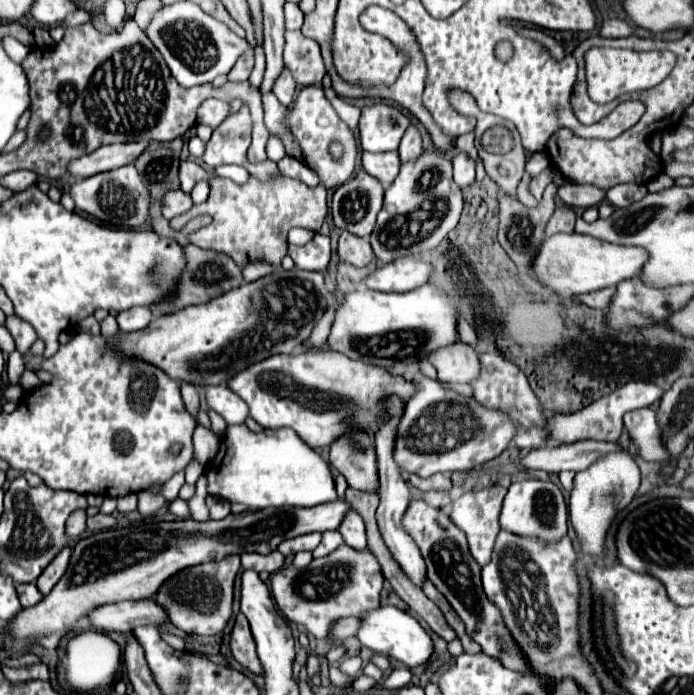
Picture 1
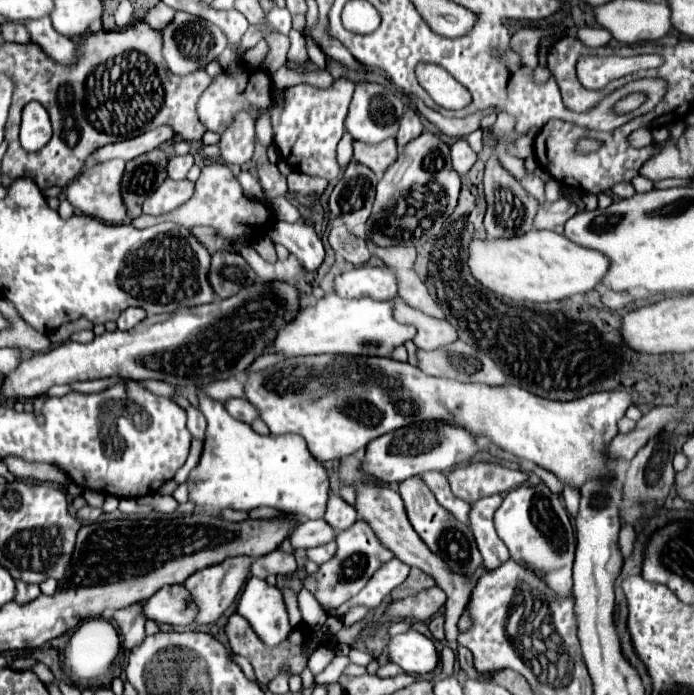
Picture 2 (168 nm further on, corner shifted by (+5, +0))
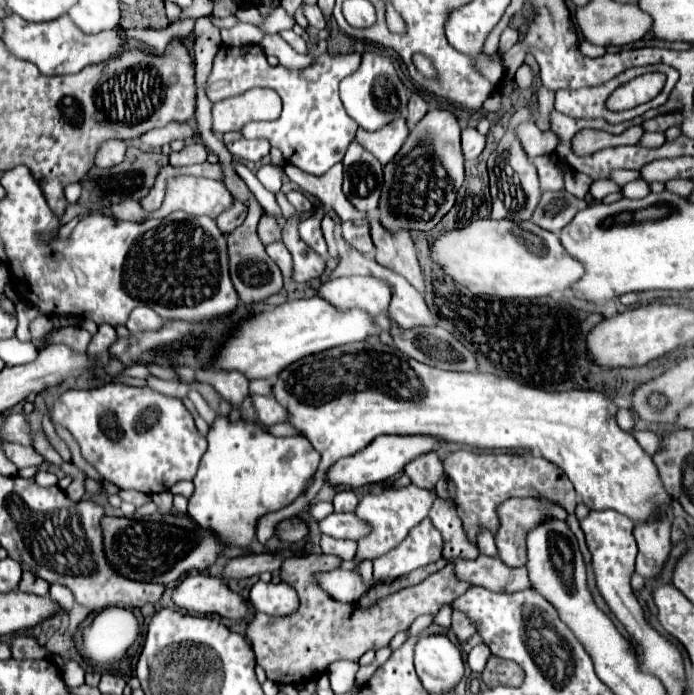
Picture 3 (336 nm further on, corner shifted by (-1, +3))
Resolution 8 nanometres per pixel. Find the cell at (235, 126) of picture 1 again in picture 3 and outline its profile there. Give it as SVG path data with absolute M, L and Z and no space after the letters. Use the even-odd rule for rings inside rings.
M238 139L226 145L228 151L242 161L260 161L270 153L270 143L266 139Z

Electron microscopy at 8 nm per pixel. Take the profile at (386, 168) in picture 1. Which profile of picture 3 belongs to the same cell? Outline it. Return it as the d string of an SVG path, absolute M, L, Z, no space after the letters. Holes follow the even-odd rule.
M396 119L394 123L388 123L386 127L374 131L374 133L358 129L356 141L366 151L370 151L382 165L386 165L398 153L398 149L402 147L402 143L406 141L406 135L408 135L406 121Z

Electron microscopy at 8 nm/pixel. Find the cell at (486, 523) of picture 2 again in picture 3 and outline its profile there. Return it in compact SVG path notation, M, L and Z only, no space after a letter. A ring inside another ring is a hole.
M506 499L498 505L500 527L494 535L498 557L508 567L522 567L526 563L526 527L534 527L542 519L542 511L566 519L566 511L560 505L552 505L542 499Z

